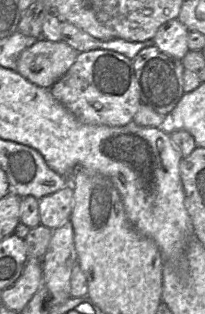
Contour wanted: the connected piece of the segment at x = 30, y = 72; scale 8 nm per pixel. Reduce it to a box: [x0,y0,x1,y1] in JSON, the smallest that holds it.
[16,38,78,89]

